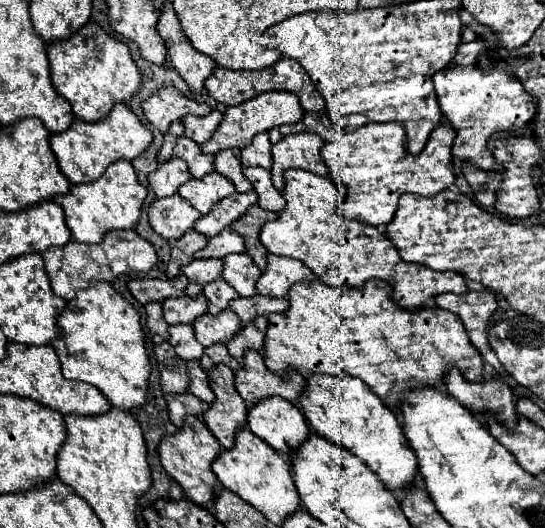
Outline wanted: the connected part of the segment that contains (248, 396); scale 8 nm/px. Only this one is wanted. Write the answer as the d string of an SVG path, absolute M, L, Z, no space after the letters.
M257 351L245 353L245 365L241 371L235 371L235 377L237 391L247 405L255 405L267 397L283 397L297 405L307 387L301 373L291 373L291 381L283 381L279 375L271 373Z

